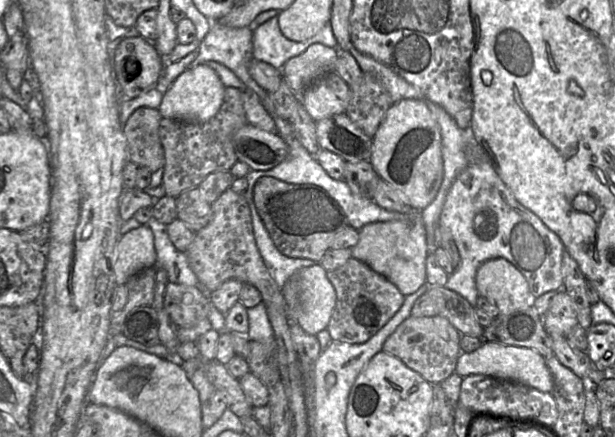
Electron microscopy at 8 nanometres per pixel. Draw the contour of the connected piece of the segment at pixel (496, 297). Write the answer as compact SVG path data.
M502 257L487 260L480 265L476 286L479 295L487 298L503 315L533 305L536 299L524 275Z

